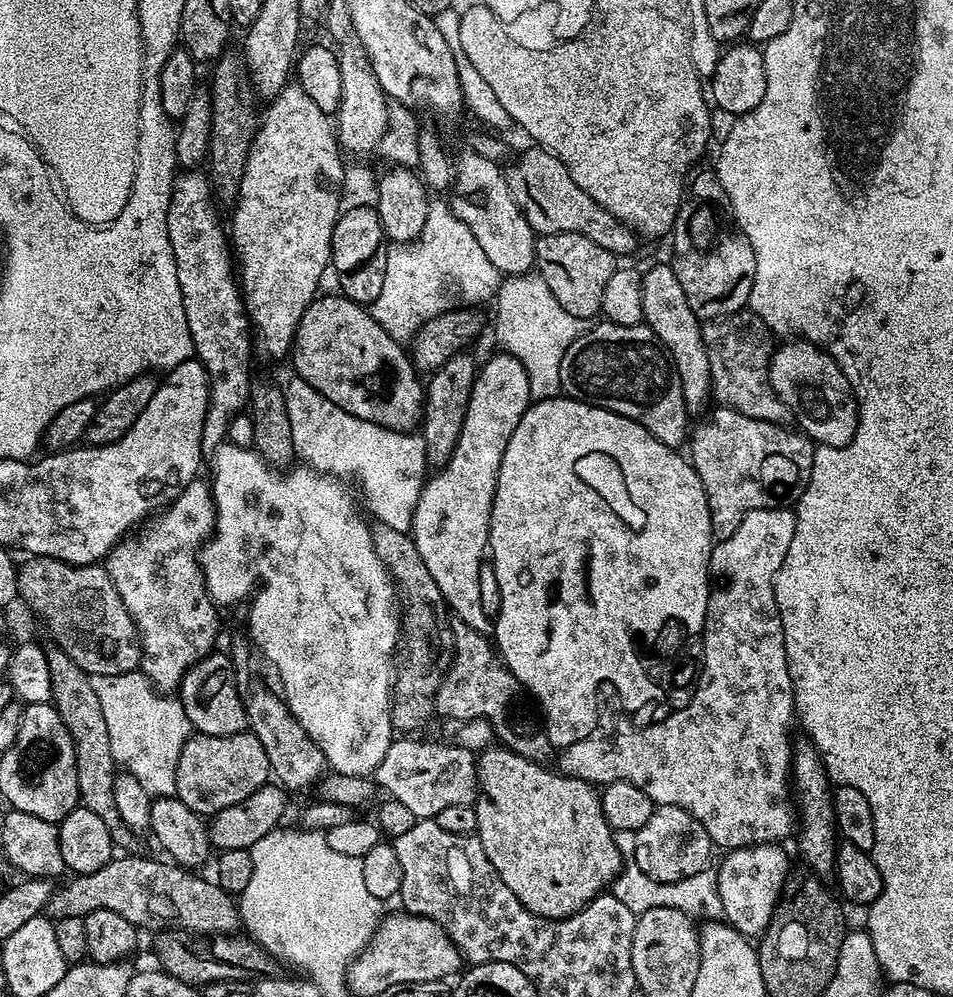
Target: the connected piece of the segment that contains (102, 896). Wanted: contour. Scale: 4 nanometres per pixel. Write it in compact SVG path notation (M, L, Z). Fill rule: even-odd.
M114 856L106 866L93 874L75 875L64 886L53 891L45 915L53 921L88 916L94 910L108 909L122 913L139 929L160 932L172 927L200 938L232 934L241 927L237 901L224 892L218 883L203 880L200 874L169 860L142 856Z

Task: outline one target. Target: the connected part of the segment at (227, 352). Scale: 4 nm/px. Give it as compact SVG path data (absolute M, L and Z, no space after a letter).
M188 170L177 175L176 186L172 190L170 198L170 210L168 211L168 233L170 234L170 246L174 250L176 259L176 273L178 274L178 286L182 290L182 302L186 310L186 326L190 326L190 338L195 359L208 371L208 385L210 386L210 400L206 422L202 428L202 453L211 454L225 443L228 427L232 419L240 411L247 409L252 395L254 375L252 376L252 356L254 357L254 340L248 337L250 332L250 320L246 315L245 299L242 295L241 285L237 277L232 277L234 272L234 260L230 255L230 240L220 229L220 216L212 205L214 197L214 185L203 171Z

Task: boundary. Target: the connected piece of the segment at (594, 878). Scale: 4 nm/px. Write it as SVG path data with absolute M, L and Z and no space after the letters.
M492 746L481 751L478 756L478 795L474 805L478 814L478 826L475 835L479 836L482 842L482 850L486 850L486 858L490 858L494 870L498 870L498 878L502 878L502 882L506 882L506 886L510 886L514 898L518 898L518 902L522 902L522 906L526 906L526 910L530 910L535 916L541 916L547 920L564 920L567 916L573 916L575 912L582 910L595 896L601 895L616 879L616 875L624 867L626 860L618 850L616 837L606 822L606 814L602 814L600 792L587 780L565 776L556 770L551 772L550 769L544 767L548 766L519 756L505 746Z

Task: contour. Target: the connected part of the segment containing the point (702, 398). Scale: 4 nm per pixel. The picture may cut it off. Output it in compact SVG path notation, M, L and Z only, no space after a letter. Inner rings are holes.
M671 263L656 264L648 273L645 271L640 277L640 293L643 323L647 324L650 330L654 330L657 341L667 352L668 359L678 374L678 382L682 386L684 405L687 406L689 413L696 414L700 411L703 413L709 407L712 396L710 360L706 358L704 329L694 310L690 310L686 294L682 294L682 286L678 282L678 274L674 274Z

